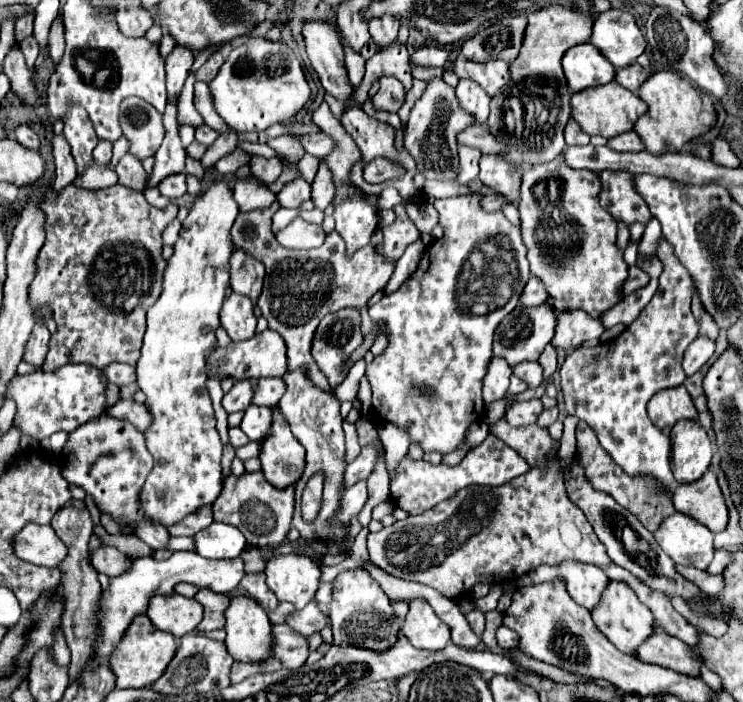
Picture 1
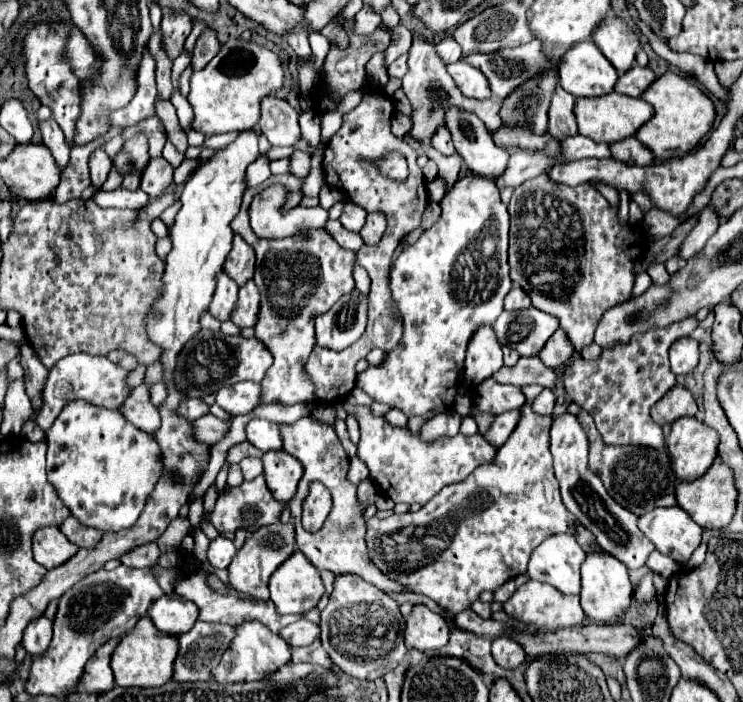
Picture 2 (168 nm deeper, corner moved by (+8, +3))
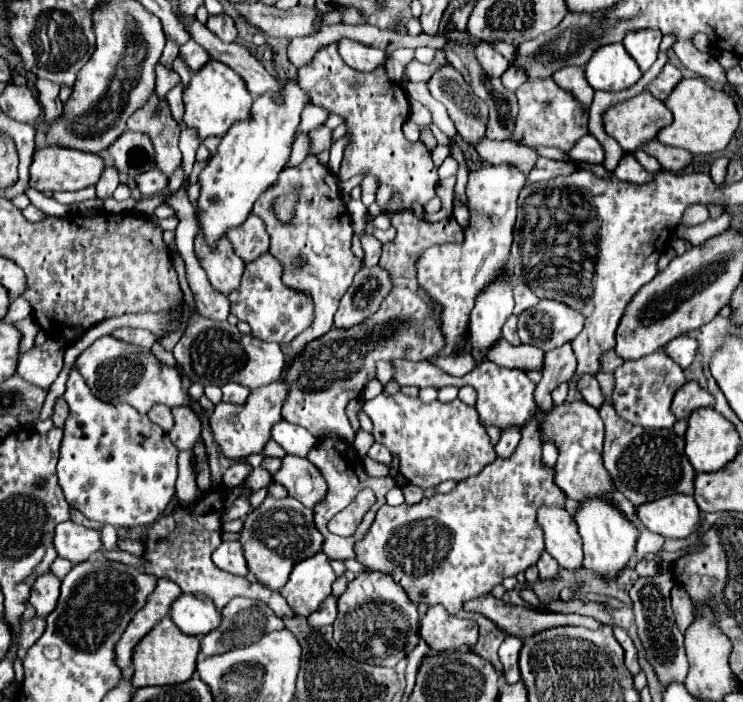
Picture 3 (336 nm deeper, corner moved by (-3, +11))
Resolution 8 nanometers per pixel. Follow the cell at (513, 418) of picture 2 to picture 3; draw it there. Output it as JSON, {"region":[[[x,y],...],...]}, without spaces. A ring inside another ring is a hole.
{"region":[[[511,428],[511,430],[507,430],[507,432],[501,432],[501,440],[499,440],[499,444],[495,446],[497,456],[499,456],[499,458],[509,458],[509,456],[515,452],[515,448],[517,448],[519,438],[521,438],[521,434],[519,434],[517,428]]]}

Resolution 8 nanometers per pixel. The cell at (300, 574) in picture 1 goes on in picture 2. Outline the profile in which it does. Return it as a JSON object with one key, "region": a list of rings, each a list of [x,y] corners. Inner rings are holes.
{"region":[[[294,552],[270,576],[270,598],[280,614],[304,614],[312,610],[324,594],[316,566],[302,552]]]}

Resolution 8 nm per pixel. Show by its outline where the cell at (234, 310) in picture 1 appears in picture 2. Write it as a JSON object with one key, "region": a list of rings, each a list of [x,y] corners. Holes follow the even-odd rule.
{"region":[[[222,272],[208,312],[216,320],[226,322],[226,320],[230,320],[236,304],[238,304],[238,284],[232,282],[232,280],[228,280],[228,276],[224,276],[224,272]]]}

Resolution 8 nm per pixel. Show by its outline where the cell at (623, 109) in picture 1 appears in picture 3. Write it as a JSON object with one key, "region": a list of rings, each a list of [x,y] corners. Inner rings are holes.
{"region":[[[641,92],[637,98],[627,100],[627,102],[623,102],[623,104],[617,104],[617,106],[609,108],[609,110],[605,112],[605,118],[603,118],[605,132],[607,132],[609,136],[613,136],[613,138],[619,142],[619,146],[621,146],[625,152],[629,152],[629,154],[637,152],[643,144],[655,140],[655,138],[657,138],[657,132],[659,132],[661,128],[669,126],[671,122],[673,122],[671,110],[665,106],[665,102],[655,100],[649,92]]]}

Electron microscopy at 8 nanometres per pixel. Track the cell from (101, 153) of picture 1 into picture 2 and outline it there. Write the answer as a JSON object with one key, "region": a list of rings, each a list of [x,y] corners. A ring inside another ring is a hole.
{"region":[[[96,148],[90,156],[90,176],[92,176],[92,184],[94,186],[102,186],[106,176],[108,176],[108,170],[112,166],[112,160],[110,156],[102,150],[102,148]]]}

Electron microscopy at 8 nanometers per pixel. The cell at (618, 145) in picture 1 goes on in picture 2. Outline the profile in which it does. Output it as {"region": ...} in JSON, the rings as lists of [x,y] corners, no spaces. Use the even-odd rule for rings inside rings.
{"region":[[[634,136],[612,142],[610,152],[612,152],[612,158],[624,160],[626,164],[652,164],[654,162],[654,154],[644,144],[640,144]]]}

